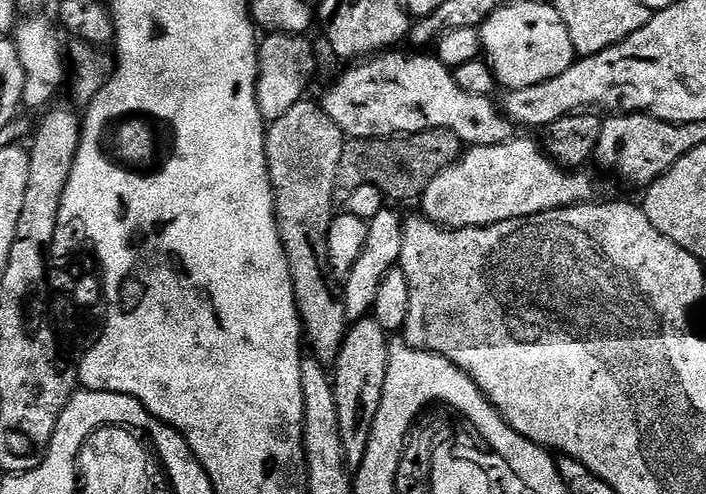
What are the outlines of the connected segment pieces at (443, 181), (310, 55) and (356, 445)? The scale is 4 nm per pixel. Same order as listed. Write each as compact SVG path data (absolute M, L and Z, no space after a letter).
M513 138L498 146L472 146L461 155L424 191L422 197L423 215L441 228L485 228L507 220L522 220L525 216L537 216L539 212L573 208L576 204L587 204L593 199L592 180L584 170L557 168L539 143L532 140Z
M269 33L259 43L259 76L256 79L256 101L266 122L282 118L290 107L305 99L308 84L316 74L315 47L305 37L291 33Z
M375 318L357 320L349 327L340 347L331 377L334 402L338 406L338 426L342 434L344 463L355 470L366 458L366 446L374 430L374 418L378 418L378 406L382 406L382 390L386 386L388 369L389 333L378 326Z

